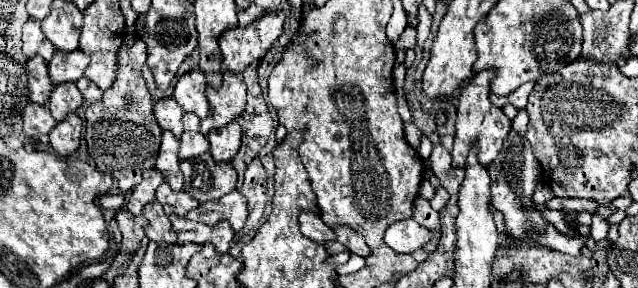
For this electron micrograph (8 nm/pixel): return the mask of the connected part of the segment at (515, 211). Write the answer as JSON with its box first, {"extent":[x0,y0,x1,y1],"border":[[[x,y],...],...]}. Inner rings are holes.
{"extent":[488,129,584,255],"border":[[[514,129],[508,133],[500,155],[488,165],[488,173],[492,177],[492,205],[504,213],[506,233],[512,239],[514,247],[550,247],[568,255],[580,255],[580,247],[584,245],[582,237],[572,239],[558,233],[540,217],[540,211],[534,209],[532,193],[540,181],[540,163],[536,163],[530,143],[524,135],[518,135]]]}

